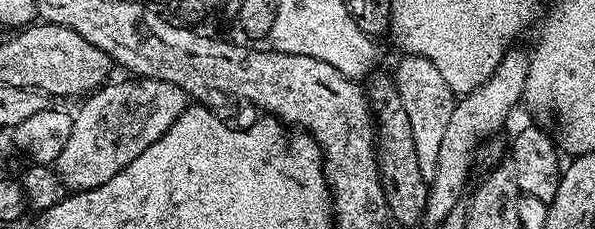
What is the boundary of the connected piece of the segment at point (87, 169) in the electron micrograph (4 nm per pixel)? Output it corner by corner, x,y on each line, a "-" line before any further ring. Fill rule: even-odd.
125,77
122,83
113,82
98,87
73,115
71,137
55,164
58,177
70,192
95,189
103,185
103,181
111,181
111,177
131,165
147,145
155,145
185,112
187,96
179,85
136,77

